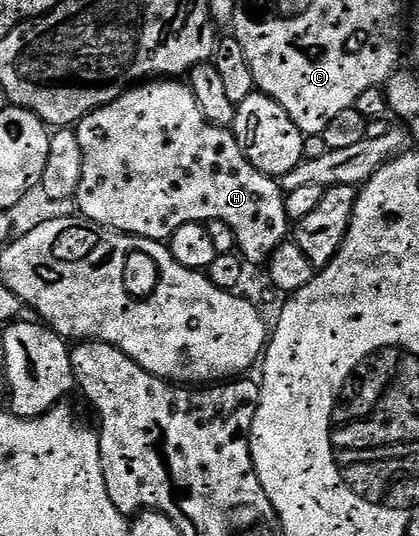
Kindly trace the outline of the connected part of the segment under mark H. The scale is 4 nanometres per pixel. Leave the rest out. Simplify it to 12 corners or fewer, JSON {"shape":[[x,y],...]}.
{"shape":[[190,86],[128,87],[74,128],[82,218],[143,239],[224,223],[266,264],[280,180]]}

